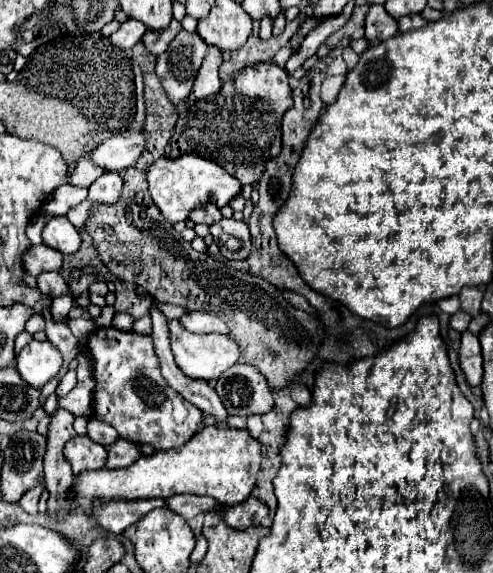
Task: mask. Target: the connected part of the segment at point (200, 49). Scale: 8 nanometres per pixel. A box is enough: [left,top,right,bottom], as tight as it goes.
[156,30,206,106]

